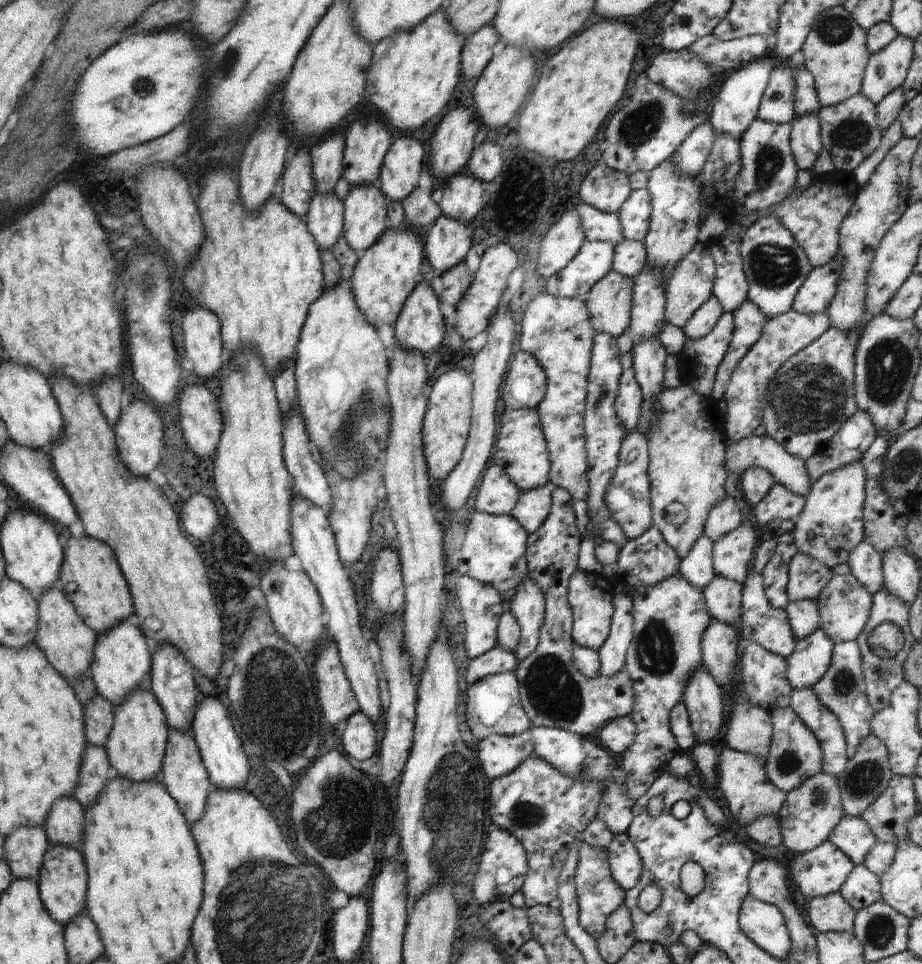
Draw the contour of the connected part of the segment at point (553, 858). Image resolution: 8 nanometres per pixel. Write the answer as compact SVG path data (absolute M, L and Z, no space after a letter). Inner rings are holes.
M536 754L528 756L512 774L490 781L489 815L494 826L508 830L527 854L528 873L521 888L526 909L557 903L562 862L567 858L574 838L597 818L606 786L604 781L587 779L582 773L563 774Z

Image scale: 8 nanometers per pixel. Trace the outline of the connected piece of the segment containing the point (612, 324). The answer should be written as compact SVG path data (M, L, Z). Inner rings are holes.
M608 272L585 295L584 302L590 327L618 339L629 333L633 280Z

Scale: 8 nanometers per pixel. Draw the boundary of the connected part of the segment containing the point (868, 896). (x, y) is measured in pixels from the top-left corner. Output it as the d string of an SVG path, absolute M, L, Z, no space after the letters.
M864 864L855 866L839 892L854 911L860 911L882 900L879 876Z

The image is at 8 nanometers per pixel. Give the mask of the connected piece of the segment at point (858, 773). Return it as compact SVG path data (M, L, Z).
M870 734L847 761L846 771L838 778L844 815L860 817L882 795L896 774L890 769L888 750L880 738Z

